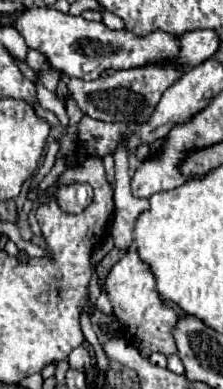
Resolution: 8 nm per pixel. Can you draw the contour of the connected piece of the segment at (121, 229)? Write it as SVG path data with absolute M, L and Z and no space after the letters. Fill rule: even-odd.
M125 138L115 148L115 220L111 226L111 238L117 248L131 248L133 244L133 228L145 210L149 210L149 202L145 198L135 198L129 188L129 172L127 172L127 148Z

